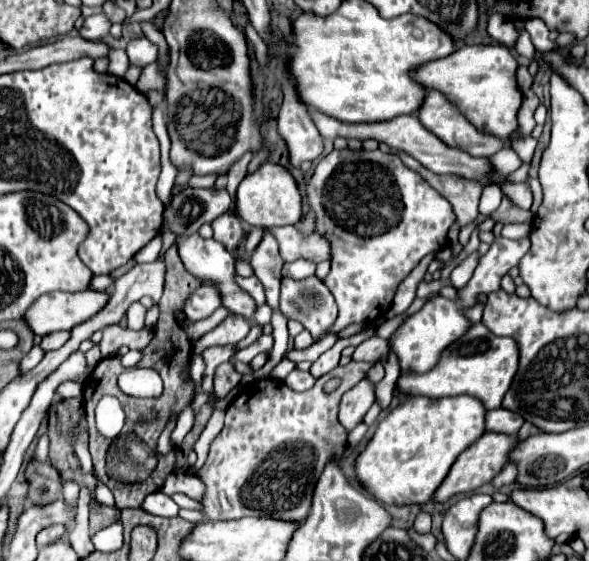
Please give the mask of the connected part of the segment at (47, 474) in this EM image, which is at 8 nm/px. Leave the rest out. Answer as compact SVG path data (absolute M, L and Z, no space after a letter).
M29 463L27 467L29 499L33 505L47 505L57 499L61 489L61 477L57 469L49 463Z

